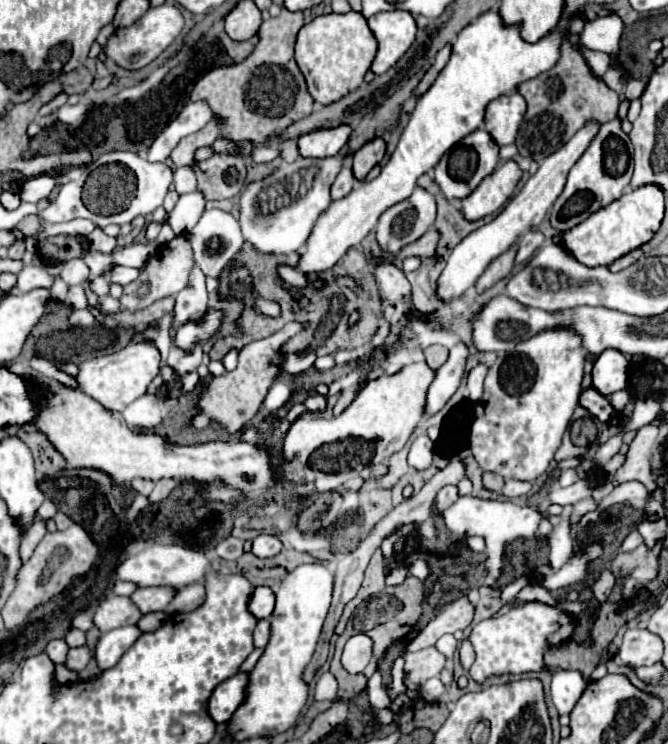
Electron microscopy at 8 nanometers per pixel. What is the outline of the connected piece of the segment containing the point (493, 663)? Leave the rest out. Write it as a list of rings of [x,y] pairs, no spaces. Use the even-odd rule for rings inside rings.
[[[526,602],[524,606],[508,610],[508,614],[484,620],[478,626],[474,626],[470,634],[470,642],[476,650],[476,660],[470,668],[470,676],[476,682],[484,682],[492,674],[538,672],[544,668],[542,656],[546,652],[546,646],[554,646],[554,642],[564,642],[572,636],[572,630],[572,616],[540,602]]]

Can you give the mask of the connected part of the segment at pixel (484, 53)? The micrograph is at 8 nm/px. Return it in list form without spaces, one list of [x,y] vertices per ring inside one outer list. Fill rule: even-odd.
[[[486,12],[476,22],[466,26],[452,44],[448,64],[438,74],[430,90],[418,98],[418,104],[388,164],[382,168],[378,178],[360,182],[346,198],[330,204],[326,214],[322,214],[322,218],[314,224],[314,234],[310,236],[310,242],[306,242],[298,268],[304,274],[320,274],[332,268],[348,248],[358,246],[362,238],[374,230],[384,210],[408,200],[416,188],[416,180],[430,172],[454,144],[482,126],[484,110],[490,100],[502,94],[514,94],[520,82],[550,70],[558,62],[560,38],[562,36],[554,32],[538,44],[522,42],[518,26],[502,26],[496,12]]]

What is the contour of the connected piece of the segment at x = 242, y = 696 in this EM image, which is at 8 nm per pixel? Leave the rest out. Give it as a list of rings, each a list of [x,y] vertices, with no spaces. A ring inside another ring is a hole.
[[[238,672],[236,676],[216,686],[208,702],[208,712],[216,724],[230,722],[234,712],[246,702],[246,688],[248,688],[248,674],[244,672]]]

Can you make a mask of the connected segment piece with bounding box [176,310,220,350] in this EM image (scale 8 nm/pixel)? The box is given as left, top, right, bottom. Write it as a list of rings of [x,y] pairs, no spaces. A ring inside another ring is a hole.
[[[206,312],[206,316],[200,322],[188,322],[186,326],[182,326],[176,334],[176,346],[190,350],[196,342],[204,344],[212,334],[216,334],[220,326],[220,312]]]

